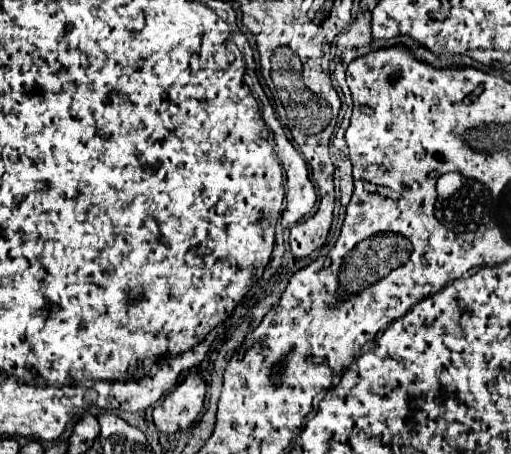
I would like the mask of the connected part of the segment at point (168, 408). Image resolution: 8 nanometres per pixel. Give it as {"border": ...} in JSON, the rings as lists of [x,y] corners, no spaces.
{"border":[[[188,375],[162,399],[162,405],[154,409],[154,425],[166,435],[188,429],[204,407],[204,395],[204,379],[198,375]]]}

